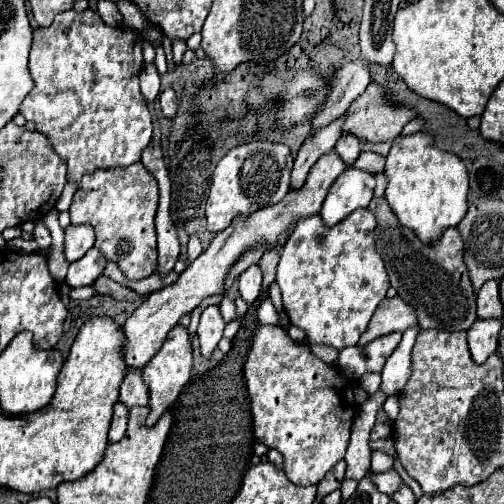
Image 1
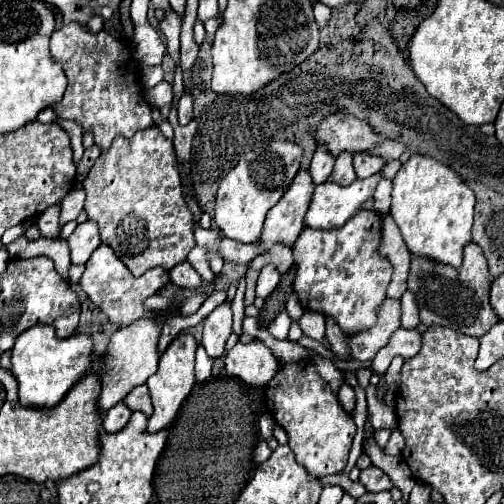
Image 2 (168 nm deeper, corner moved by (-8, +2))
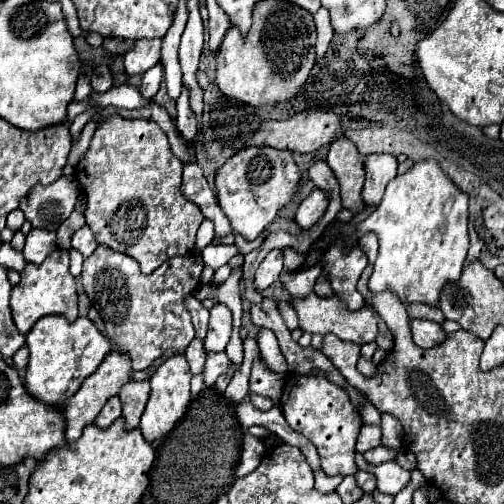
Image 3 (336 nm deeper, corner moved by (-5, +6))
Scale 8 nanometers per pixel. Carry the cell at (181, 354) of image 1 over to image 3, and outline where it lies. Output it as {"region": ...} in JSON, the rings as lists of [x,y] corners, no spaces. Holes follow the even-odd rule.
{"region":[[[177,353],[177,355],[171,355],[169,359],[165,359],[157,371],[151,375],[149,383],[151,383],[151,397],[149,397],[149,403],[145,407],[145,413],[141,417],[141,431],[143,431],[143,437],[151,443],[159,441],[163,435],[167,435],[173,425],[183,417],[185,409],[187,409],[187,403],[191,399],[191,393],[189,393],[189,381],[191,381],[191,371],[189,371],[189,363],[185,359],[185,355]]]}

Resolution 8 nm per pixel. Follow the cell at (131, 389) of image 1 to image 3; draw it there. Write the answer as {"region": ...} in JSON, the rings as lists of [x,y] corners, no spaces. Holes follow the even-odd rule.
{"region":[[[131,381],[127,383],[119,399],[123,403],[123,417],[125,417],[125,427],[133,429],[139,425],[139,419],[145,411],[147,399],[149,399],[149,381]]]}

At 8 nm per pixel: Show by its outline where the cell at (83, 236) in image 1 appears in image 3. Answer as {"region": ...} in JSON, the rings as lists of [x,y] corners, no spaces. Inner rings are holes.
{"region":[[[83,225],[81,229],[77,229],[77,231],[73,233],[71,245],[73,245],[73,249],[77,249],[83,257],[89,257],[89,255],[97,249],[97,241],[95,241],[95,237],[93,237],[93,233],[91,233],[91,229],[89,229],[87,225]]]}

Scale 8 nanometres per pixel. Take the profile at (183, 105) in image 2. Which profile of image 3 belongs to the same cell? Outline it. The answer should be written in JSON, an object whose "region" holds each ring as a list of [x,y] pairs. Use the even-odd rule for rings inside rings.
{"region":[[[185,87],[176,101],[176,110],[178,131],[187,141],[193,141],[197,135],[197,117],[193,117],[193,109],[189,107],[189,91]]]}

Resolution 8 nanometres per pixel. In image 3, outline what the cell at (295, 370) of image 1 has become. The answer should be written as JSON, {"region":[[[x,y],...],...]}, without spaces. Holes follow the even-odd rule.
{"region":[[[289,371],[285,373],[283,383],[281,411],[285,413],[289,427],[317,447],[323,471],[327,475],[355,475],[357,465],[353,461],[353,453],[357,435],[361,431],[361,417],[353,409],[349,395],[341,387],[329,383],[325,377],[315,375],[297,375]]]}

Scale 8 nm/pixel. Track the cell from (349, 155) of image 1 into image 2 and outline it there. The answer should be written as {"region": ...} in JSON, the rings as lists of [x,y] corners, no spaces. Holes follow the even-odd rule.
{"region":[[[356,153],[354,155],[354,169],[360,179],[382,173],[384,165],[386,165],[386,161],[382,157],[372,157],[370,153]]]}

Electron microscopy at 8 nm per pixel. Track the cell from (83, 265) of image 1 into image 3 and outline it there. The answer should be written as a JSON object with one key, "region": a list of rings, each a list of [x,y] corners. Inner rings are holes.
{"region":[[[99,245],[95,253],[83,261],[83,289],[99,311],[109,339],[113,339],[121,351],[131,355],[135,371],[149,367],[163,355],[183,353],[191,343],[195,329],[183,307],[183,299],[197,289],[201,269],[201,257],[189,253],[185,257],[173,257],[153,273],[143,275],[137,261],[105,245]]]}

